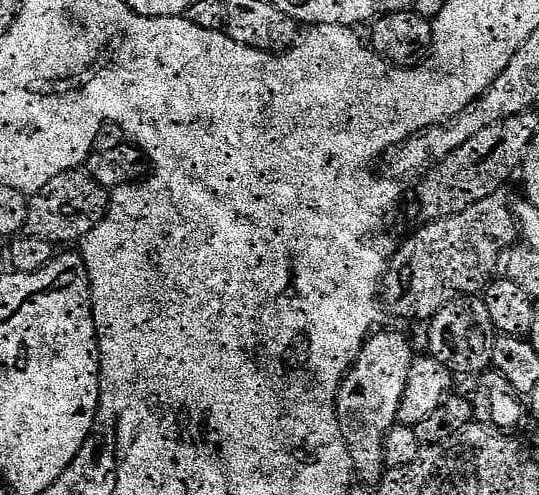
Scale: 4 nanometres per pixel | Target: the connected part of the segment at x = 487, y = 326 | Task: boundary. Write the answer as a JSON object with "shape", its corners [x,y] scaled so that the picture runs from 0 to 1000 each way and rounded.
{"shape":[[[894,598],[850,600],[833,610],[818,628],[811,628],[800,642],[792,665],[792,705],[790,711],[811,733],[818,733],[839,758],[852,754],[881,754],[894,758],[913,743],[917,693],[922,683],[915,644],[907,644],[907,624],[900,620]]]}

